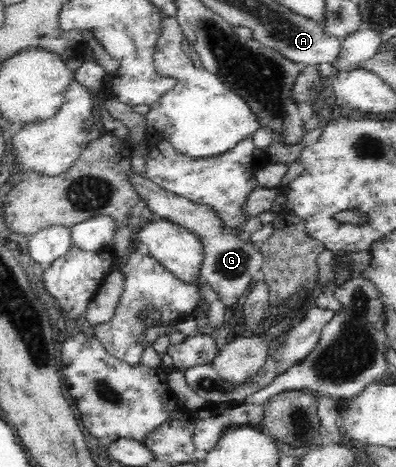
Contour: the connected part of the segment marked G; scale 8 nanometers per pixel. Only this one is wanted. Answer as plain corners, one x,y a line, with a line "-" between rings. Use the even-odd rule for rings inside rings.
132,170
132,187
138,190
140,200
144,201
145,205
153,212
153,218
175,223
197,235
205,251
201,280
215,291
220,302
230,312
237,310
238,299
248,291
254,275
261,270
263,265
262,252
254,247
254,243
250,241
250,235
244,235
244,232
240,232
238,228
226,228
224,218
216,208
204,204
204,202
196,203
166,191
134,170

